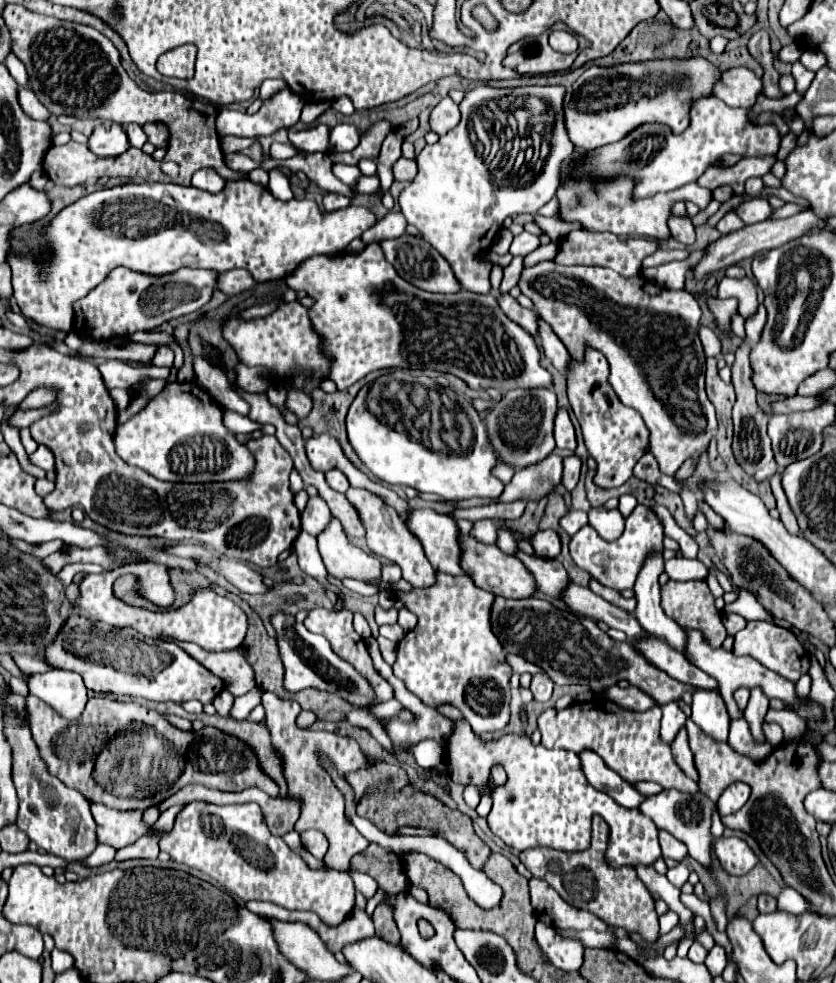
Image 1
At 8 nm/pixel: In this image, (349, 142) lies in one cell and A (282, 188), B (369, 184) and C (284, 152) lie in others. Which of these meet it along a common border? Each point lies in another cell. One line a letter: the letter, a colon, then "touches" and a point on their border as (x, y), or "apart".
A: apart
B: apart
C: apart

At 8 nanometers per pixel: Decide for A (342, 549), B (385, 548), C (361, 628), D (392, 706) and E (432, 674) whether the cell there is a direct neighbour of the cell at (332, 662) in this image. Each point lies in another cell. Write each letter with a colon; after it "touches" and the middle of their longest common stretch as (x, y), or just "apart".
A: apart
B: apart
C: apart
D: touches (365, 707)
E: apart

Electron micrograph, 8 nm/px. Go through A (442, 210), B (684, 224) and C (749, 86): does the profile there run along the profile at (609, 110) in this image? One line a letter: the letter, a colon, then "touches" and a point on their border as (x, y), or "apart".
A: touches (564, 121)
B: apart
C: touches (719, 81)

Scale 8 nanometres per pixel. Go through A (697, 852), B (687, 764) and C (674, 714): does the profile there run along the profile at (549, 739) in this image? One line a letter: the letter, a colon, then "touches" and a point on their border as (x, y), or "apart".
A: touches (681, 790)
B: touches (681, 767)
C: touches (660, 727)

